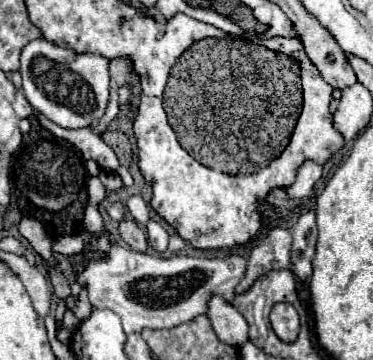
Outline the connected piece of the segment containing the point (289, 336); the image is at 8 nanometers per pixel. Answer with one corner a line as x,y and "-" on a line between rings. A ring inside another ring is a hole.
277,303
269,315
271,329
284,342
291,343
297,339
300,331
300,317
297,309
289,303

